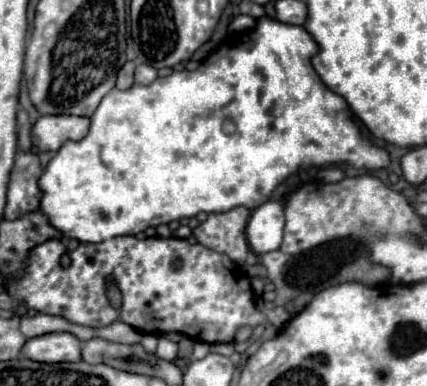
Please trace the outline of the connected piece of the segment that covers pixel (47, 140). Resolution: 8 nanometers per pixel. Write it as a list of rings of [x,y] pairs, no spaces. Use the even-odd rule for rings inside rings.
[[[43,115],[33,127],[41,151],[59,151],[65,141],[79,141],[89,131],[89,117]]]

